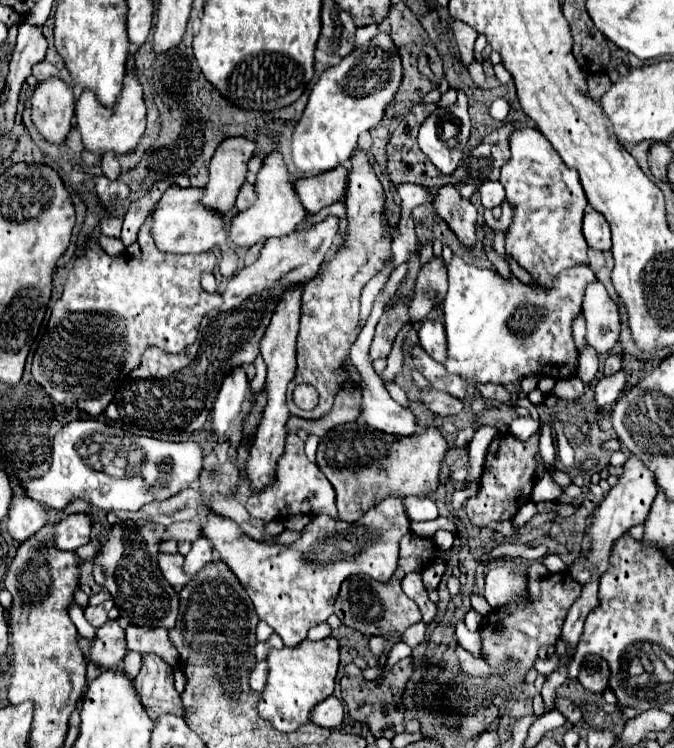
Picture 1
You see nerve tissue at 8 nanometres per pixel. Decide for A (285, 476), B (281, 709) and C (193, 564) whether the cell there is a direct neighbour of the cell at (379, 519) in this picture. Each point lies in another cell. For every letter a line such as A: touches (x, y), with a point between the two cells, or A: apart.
A: touches (326, 515)
B: touches (295, 645)
C: touches (209, 542)

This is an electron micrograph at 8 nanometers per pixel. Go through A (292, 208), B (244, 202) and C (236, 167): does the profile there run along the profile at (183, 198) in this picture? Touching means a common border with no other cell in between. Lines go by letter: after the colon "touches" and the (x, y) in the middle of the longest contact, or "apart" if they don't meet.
A: touches (226, 234)
B: apart
C: touches (210, 209)

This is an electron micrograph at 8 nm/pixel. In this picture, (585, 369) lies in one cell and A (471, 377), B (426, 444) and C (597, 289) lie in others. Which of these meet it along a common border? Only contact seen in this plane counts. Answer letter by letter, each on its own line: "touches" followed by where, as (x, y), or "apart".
A: touches (577, 362)
B: apart
C: touches (593, 348)

